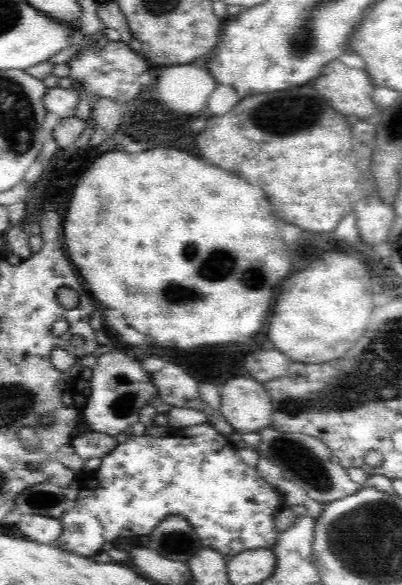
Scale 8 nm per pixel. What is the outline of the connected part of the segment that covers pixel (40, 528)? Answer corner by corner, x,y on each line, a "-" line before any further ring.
22,514
18,522
18,534
43,544
56,544
62,535
62,520
41,514

